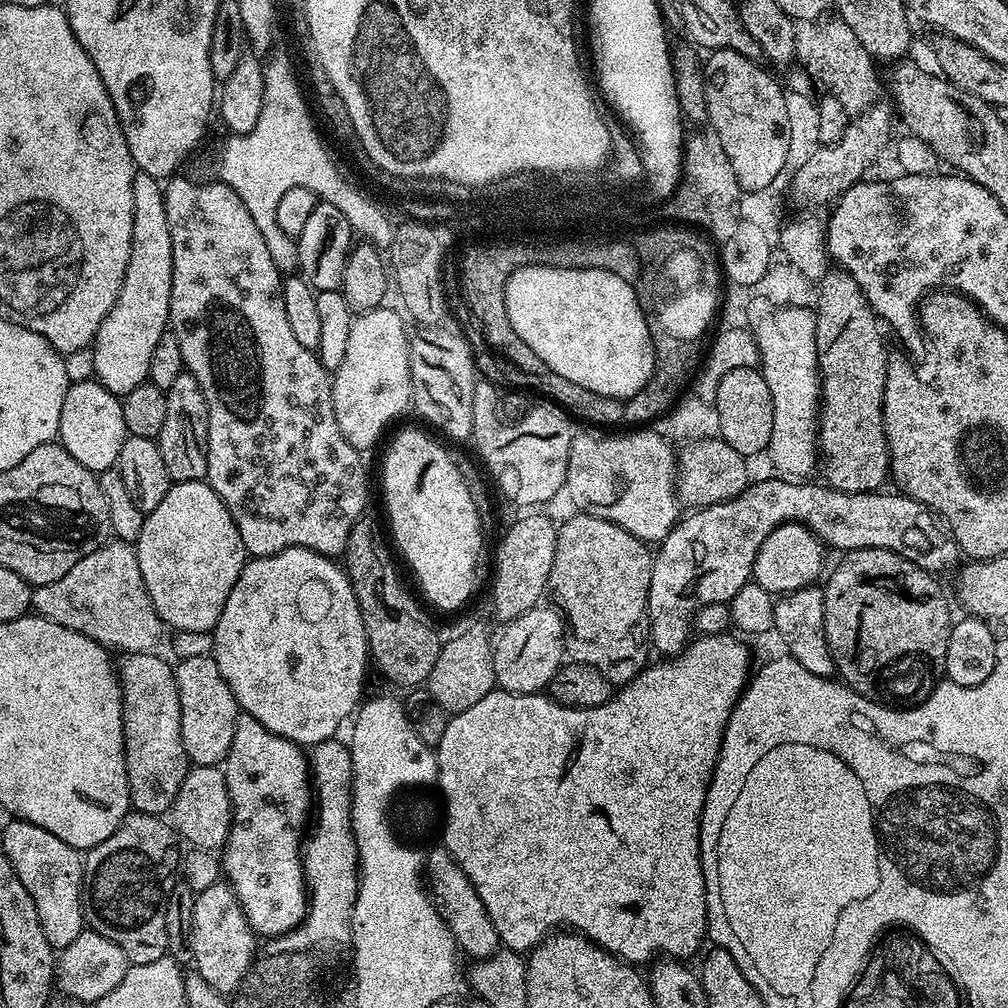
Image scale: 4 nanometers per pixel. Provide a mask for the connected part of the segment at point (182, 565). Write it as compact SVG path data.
M204 480L173 483L166 498L162 498L162 502L158 502L158 506L154 506L154 510L145 515L142 534L134 547L138 566L142 570L142 582L146 582L154 610L158 610L165 625L176 632L211 633L222 614L222 606L226 606L226 598L230 598L230 590L234 590L234 582L238 582L238 574L242 574L246 563L242 534L238 534L238 526L230 510L224 505L222 498L218 498L216 491Z

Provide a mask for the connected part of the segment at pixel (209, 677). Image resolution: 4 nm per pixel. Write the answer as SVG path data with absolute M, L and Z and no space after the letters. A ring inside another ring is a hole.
M211 655L186 658L175 665L176 685L178 686L178 698L182 710L182 746L189 761L193 765L220 766L228 757L230 742L234 742L234 726L236 720L242 714L240 705L236 703L230 686L226 686L226 678L222 678L222 670L218 670L218 662Z

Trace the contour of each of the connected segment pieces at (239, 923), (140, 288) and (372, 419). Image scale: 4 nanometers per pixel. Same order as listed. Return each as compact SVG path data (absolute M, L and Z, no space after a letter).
M221 882L206 886L206 890L195 893L194 914L192 915L192 959L196 964L195 975L210 982L213 993L232 994L244 981L244 976L257 959L258 937L248 925L246 914L234 894L231 884Z
M137 171L134 178L134 234L130 262L122 290L90 347L94 354L95 379L115 396L124 397L134 386L148 380L150 353L158 338L169 327L168 311L172 297L172 247L170 226L166 222L166 206L161 181Z
M388 307L371 308L353 319L342 366L338 366L331 377L338 430L342 430L342 438L357 450L374 447L384 427L395 416L409 411L412 402L410 332L404 329L405 317Z

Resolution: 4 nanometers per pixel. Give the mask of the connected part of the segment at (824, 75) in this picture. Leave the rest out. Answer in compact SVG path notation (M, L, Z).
M838 18L801 23L796 31L796 54L799 63L811 77L820 78L850 110L863 110L879 101L880 80L873 58L862 49L849 26Z

